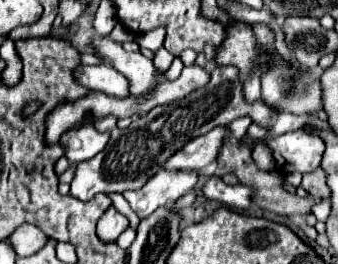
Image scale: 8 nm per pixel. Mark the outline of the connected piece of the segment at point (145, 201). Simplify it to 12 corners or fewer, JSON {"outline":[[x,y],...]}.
{"outline":[[161,169],[139,191],[125,191],[143,219],[197,185],[199,171]]}

